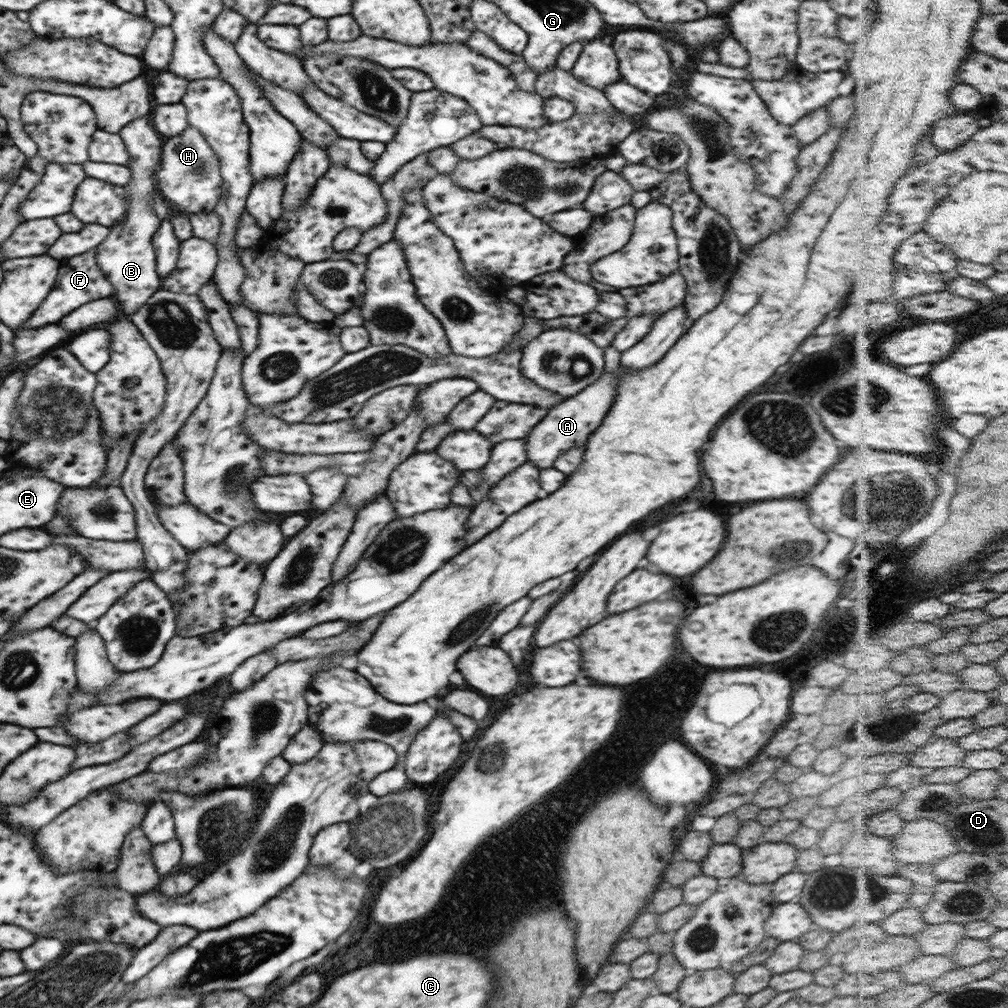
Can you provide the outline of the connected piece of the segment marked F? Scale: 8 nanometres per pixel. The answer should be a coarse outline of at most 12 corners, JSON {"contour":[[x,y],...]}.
{"contour":[[96,251],[65,260],[30,320],[15,331],[58,323],[113,296]]}

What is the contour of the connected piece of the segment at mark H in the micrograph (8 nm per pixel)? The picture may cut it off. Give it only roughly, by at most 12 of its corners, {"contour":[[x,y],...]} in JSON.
{"contour":[[193,126],[164,142],[153,180],[164,200],[215,212],[220,161]]}

